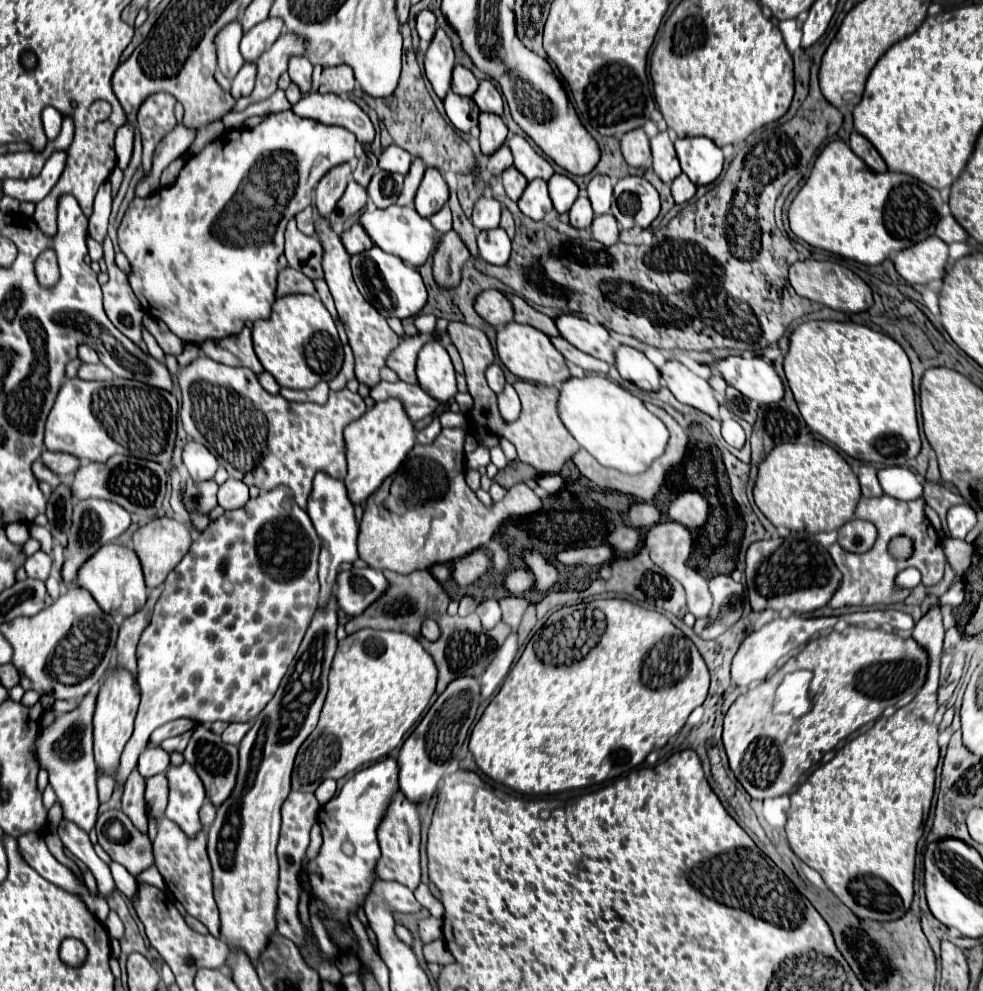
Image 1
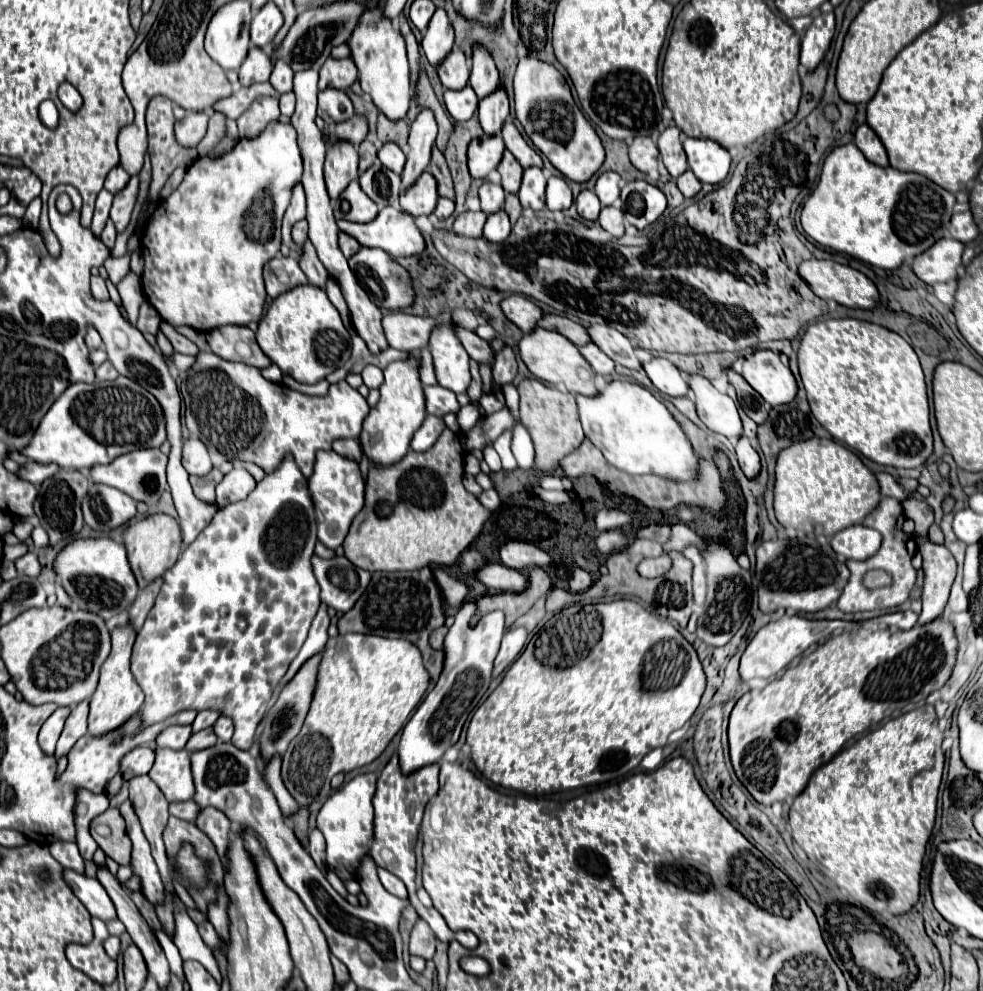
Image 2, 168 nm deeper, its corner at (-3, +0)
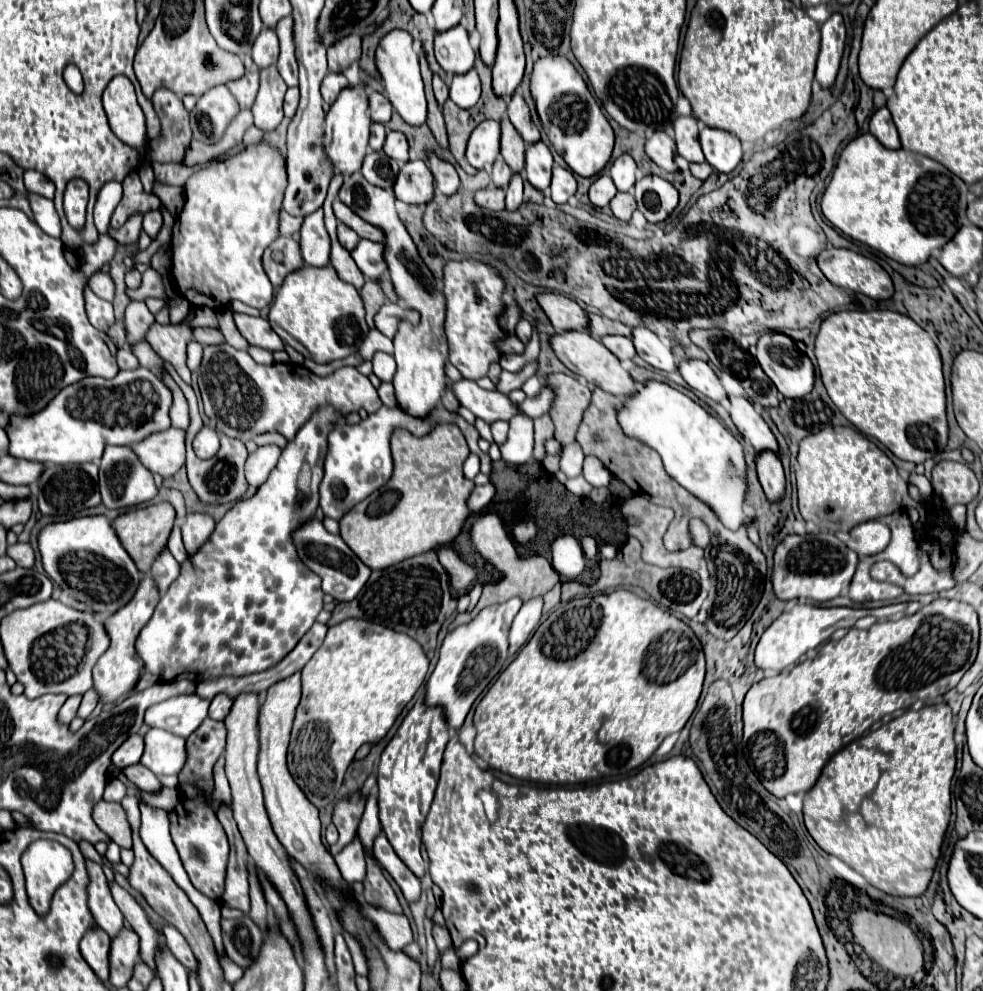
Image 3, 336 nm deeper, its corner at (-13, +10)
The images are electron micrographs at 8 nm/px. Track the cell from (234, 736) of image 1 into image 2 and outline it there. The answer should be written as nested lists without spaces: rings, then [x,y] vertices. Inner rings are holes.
[[[220,716],[216,722],[214,722],[214,734],[222,740],[222,742],[230,742],[230,738],[232,738],[232,734],[234,734],[234,724],[232,724],[232,720],[228,718],[228,716]]]

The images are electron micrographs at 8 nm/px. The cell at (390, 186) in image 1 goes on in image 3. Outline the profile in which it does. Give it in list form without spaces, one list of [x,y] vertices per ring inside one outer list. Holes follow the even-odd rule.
[[[384,150],[370,152],[364,158],[364,166],[362,166],[364,178],[370,180],[372,184],[378,184],[384,190],[394,188],[398,172],[400,172],[400,164],[396,160],[392,160],[390,156],[386,156]]]

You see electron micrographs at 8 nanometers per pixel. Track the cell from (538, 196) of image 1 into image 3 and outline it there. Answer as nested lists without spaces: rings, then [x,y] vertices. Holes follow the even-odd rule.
[[[544,142],[530,144],[526,148],[526,180],[540,192],[546,192],[550,188],[552,162],[552,152]]]

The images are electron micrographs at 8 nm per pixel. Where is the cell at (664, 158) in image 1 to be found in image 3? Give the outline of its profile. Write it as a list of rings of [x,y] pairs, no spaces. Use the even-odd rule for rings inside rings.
[[[680,116],[674,120],[674,140],[678,154],[684,156],[688,162],[704,162],[704,154],[698,142],[698,122],[696,118]]]

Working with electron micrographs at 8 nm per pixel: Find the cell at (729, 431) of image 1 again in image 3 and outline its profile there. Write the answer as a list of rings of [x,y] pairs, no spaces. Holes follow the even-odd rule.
[[[758,452],[756,454],[756,472],[764,494],[770,502],[776,502],[784,494],[784,470],[774,452]]]

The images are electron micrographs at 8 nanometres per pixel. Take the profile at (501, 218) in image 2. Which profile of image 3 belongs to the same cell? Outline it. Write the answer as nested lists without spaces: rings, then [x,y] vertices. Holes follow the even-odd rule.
[[[514,174],[512,182],[506,190],[506,210],[516,212],[516,208],[520,208],[520,204],[522,204],[522,176]]]

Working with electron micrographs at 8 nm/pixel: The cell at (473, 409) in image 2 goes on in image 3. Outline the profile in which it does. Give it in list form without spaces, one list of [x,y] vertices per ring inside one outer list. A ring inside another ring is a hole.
[[[532,362],[530,366],[526,366],[522,372],[518,374],[510,374],[510,372],[500,372],[500,380],[496,384],[496,390],[498,392],[504,392],[508,394],[510,390],[516,390],[516,388],[522,388],[522,384],[526,382],[526,378],[530,378],[532,374],[536,372],[536,362]]]

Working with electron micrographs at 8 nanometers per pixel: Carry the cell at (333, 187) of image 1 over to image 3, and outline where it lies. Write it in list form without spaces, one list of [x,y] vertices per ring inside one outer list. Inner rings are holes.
[[[364,86],[344,88],[338,100],[330,106],[330,112],[326,114],[326,136],[324,136],[326,154],[332,160],[336,172],[340,172],[344,178],[362,168],[364,156],[368,152],[368,134],[370,134],[370,114]]]

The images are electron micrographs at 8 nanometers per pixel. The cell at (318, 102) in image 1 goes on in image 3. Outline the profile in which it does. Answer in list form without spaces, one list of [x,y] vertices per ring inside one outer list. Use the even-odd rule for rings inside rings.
[[[328,72],[328,74],[326,74],[326,78],[322,80],[322,88],[320,88],[324,102],[334,104],[334,102],[336,102],[336,96],[338,96],[346,86],[350,86],[350,84],[348,84],[348,80],[346,80],[346,76],[344,76],[344,74]]]

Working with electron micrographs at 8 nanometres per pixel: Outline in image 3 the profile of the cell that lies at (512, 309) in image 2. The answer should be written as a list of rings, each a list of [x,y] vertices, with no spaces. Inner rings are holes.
[[[540,292],[536,294],[536,300],[556,332],[586,328],[586,312],[574,300],[552,292]]]

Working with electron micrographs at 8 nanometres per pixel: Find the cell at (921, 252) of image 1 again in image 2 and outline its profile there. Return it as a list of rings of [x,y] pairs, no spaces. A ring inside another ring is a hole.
[[[940,238],[926,254],[914,258],[912,270],[926,284],[956,280],[958,266],[962,264],[964,244],[954,238]]]

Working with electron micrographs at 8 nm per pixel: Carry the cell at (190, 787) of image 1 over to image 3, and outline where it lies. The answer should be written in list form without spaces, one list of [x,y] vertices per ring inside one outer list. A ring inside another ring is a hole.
[[[152,728],[144,736],[144,742],[146,750],[140,762],[156,776],[178,776],[182,772],[188,758],[186,738]]]

